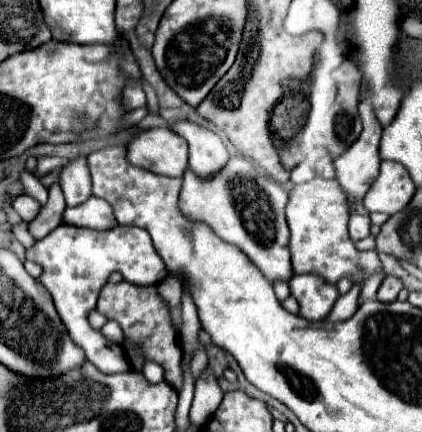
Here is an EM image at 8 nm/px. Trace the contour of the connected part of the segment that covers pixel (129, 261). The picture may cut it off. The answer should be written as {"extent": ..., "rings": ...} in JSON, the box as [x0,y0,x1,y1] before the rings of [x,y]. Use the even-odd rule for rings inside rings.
{"extent":[27,223,167,374],"rings":[[[63,223],[27,250],[27,260],[35,260],[43,266],[39,280],[49,290],[69,338],[83,348],[87,362],[103,370],[103,374],[131,372],[125,348],[111,348],[111,342],[89,326],[87,314],[95,308],[99,290],[105,286],[111,272],[121,272],[123,280],[139,286],[159,284],[167,276],[163,260],[155,252],[147,230],[121,224],[107,230],[89,230]]]}

